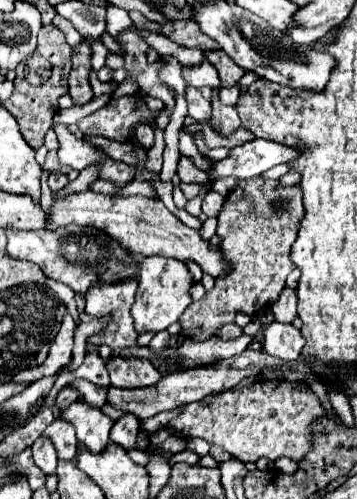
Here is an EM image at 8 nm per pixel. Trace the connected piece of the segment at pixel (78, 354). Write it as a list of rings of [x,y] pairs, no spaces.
[[[81,313],[81,323],[75,331],[75,349],[73,349],[73,361],[69,365],[69,369],[75,369],[81,365],[83,357],[85,357],[85,339],[89,335],[99,333],[103,327],[107,325],[107,317],[105,319],[97,319],[97,317],[87,317],[87,313]]]

